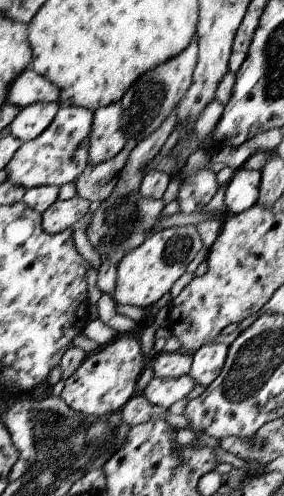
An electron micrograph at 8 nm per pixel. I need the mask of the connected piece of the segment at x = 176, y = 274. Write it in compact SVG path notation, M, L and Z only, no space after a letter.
M176 226L151 233L139 248L125 255L116 267L115 303L149 309L171 290L202 247L201 237L195 226Z

